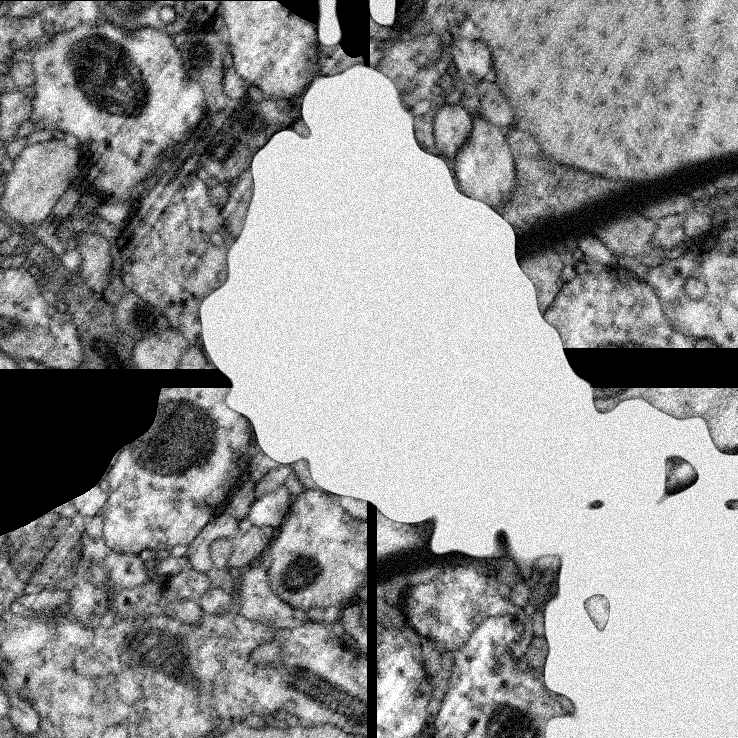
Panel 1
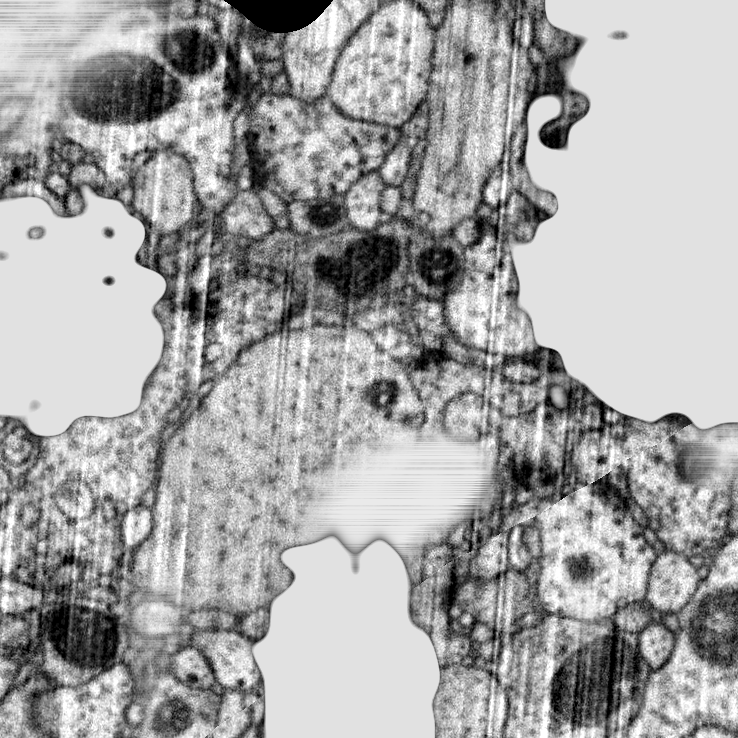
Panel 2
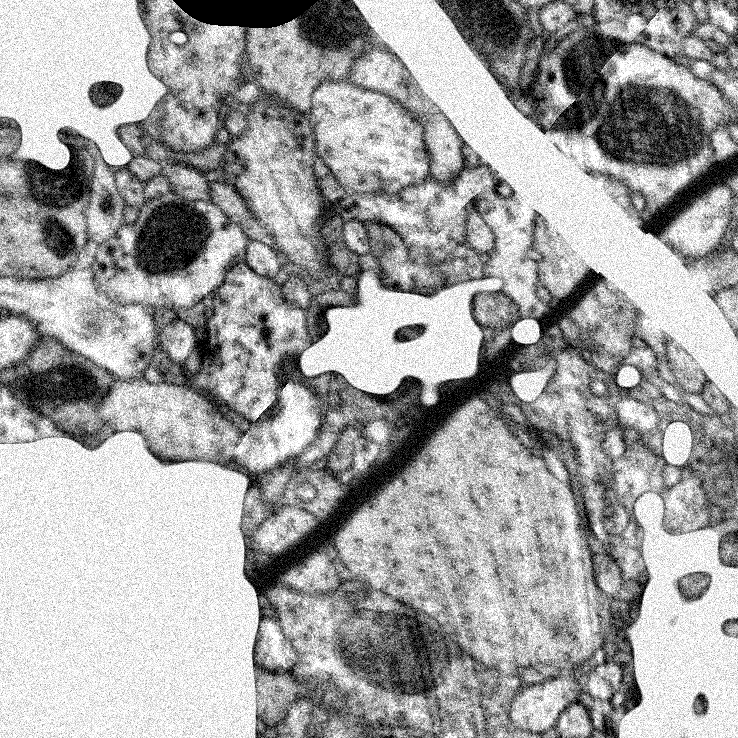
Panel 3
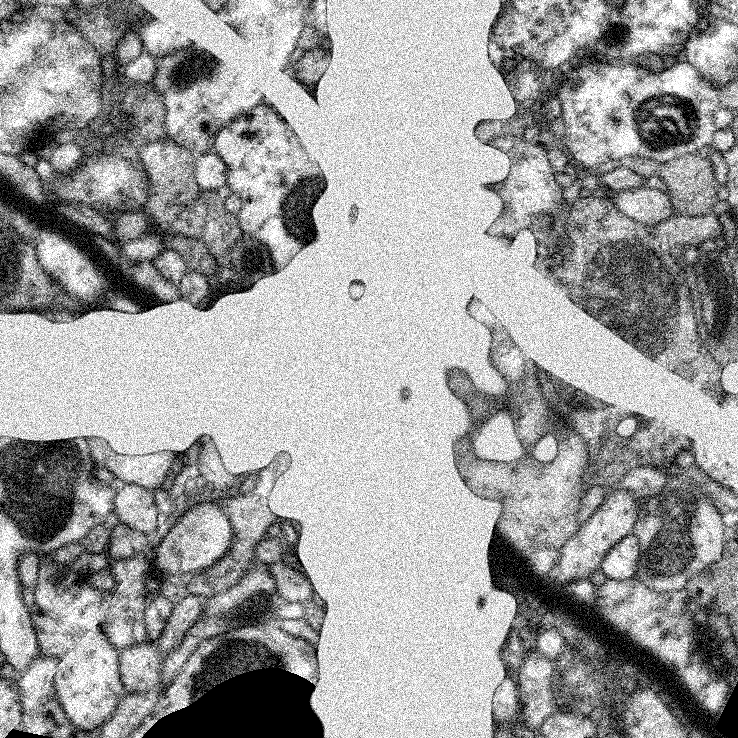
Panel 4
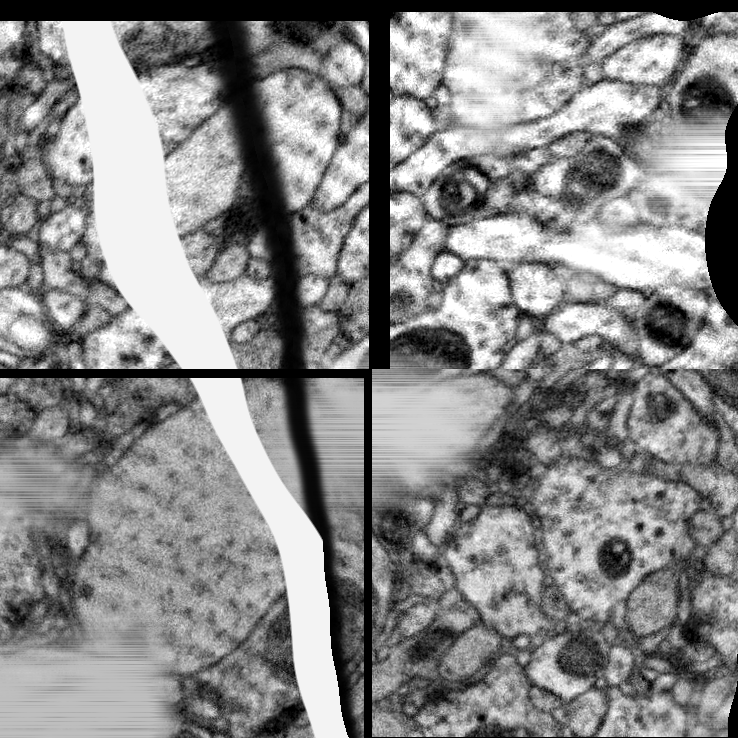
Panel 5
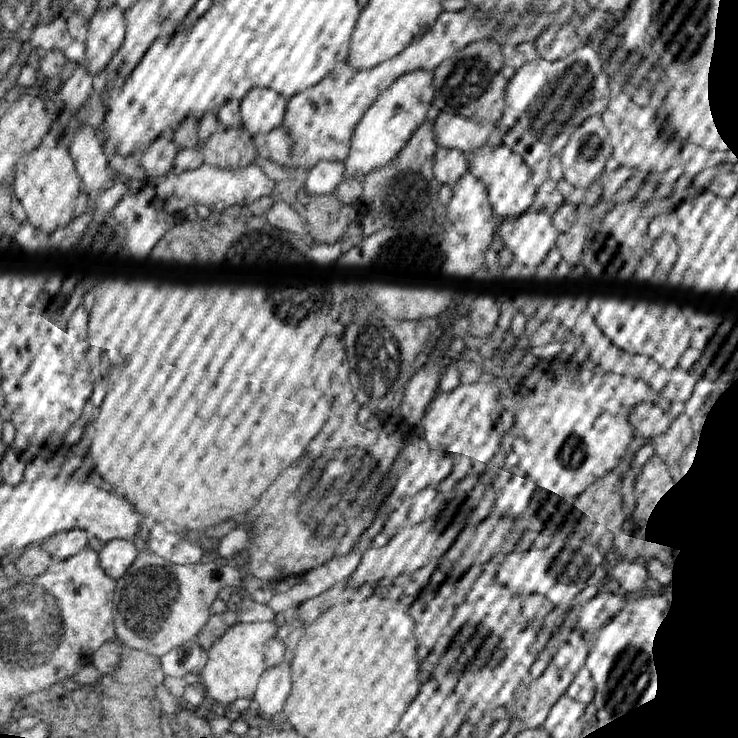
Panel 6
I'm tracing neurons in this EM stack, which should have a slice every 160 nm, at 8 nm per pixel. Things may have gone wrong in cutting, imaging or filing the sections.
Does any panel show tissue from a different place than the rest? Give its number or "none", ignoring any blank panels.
none

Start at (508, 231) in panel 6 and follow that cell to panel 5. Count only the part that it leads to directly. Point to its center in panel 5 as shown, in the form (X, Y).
(578, 320)

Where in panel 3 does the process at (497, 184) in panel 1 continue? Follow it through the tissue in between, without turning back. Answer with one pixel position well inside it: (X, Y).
(536, 708)

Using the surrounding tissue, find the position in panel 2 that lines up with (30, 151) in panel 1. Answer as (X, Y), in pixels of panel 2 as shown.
(134, 194)

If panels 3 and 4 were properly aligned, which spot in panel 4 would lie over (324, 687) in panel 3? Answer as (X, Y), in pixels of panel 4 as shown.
(676, 250)

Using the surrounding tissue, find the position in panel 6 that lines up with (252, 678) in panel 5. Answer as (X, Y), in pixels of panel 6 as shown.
(264, 536)

